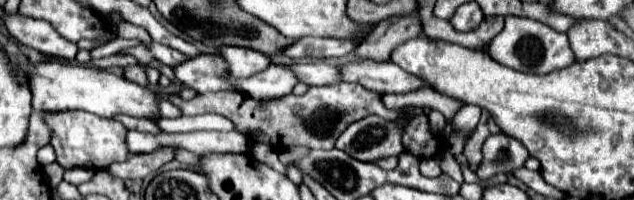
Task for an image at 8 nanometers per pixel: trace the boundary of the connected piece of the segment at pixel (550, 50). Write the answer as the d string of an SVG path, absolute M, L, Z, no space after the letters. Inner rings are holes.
M506 17L506 25L492 39L488 47L488 55L500 65L506 65L524 73L550 73L556 69L570 67L576 61L568 45L568 37L564 33L556 33L548 25L538 23L534 19L526 19L526 17Z

